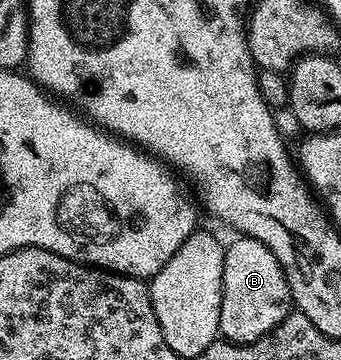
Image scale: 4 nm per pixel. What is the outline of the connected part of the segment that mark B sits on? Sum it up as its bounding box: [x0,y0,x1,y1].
[219,236,294,344]

